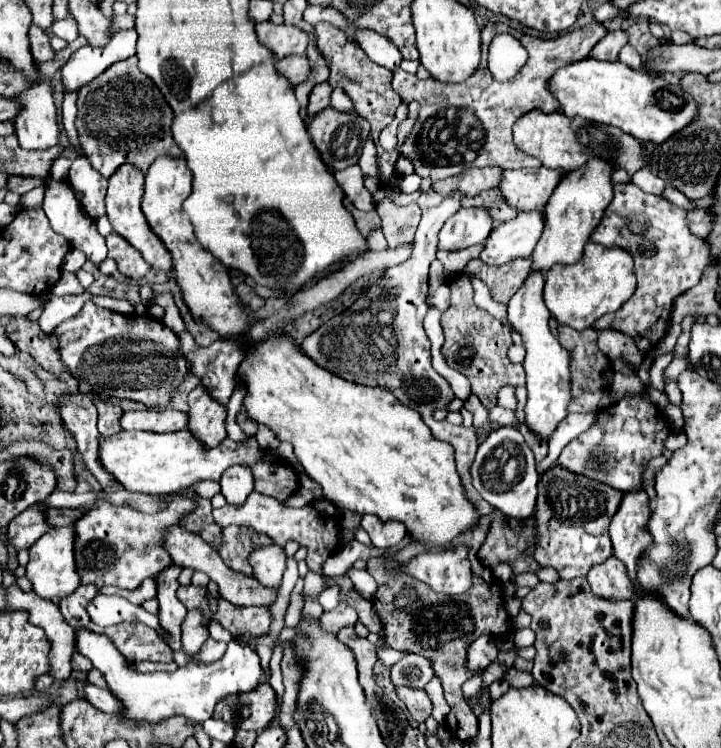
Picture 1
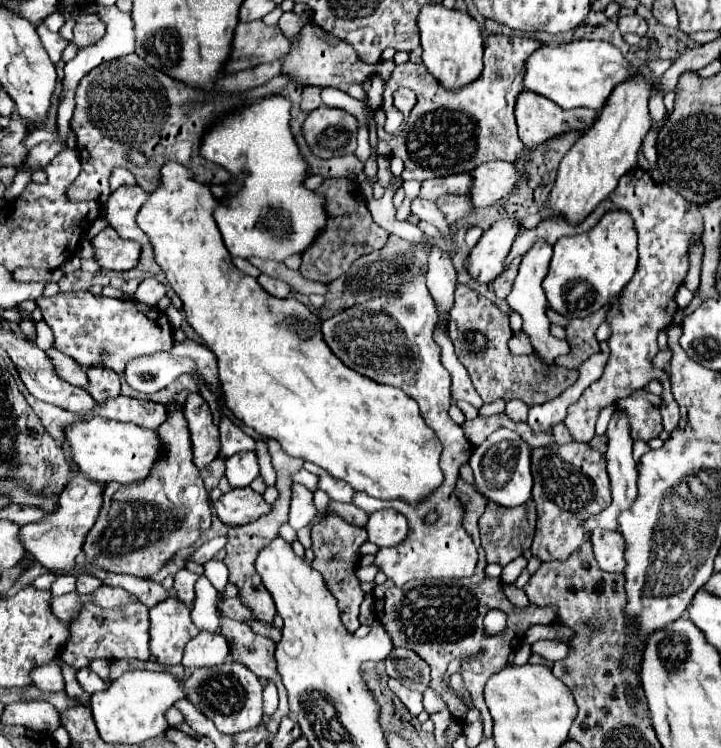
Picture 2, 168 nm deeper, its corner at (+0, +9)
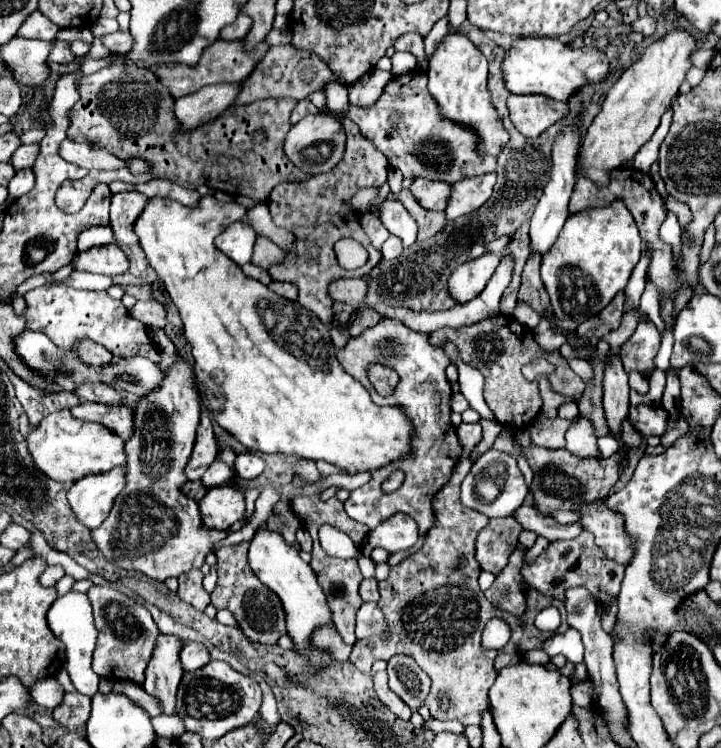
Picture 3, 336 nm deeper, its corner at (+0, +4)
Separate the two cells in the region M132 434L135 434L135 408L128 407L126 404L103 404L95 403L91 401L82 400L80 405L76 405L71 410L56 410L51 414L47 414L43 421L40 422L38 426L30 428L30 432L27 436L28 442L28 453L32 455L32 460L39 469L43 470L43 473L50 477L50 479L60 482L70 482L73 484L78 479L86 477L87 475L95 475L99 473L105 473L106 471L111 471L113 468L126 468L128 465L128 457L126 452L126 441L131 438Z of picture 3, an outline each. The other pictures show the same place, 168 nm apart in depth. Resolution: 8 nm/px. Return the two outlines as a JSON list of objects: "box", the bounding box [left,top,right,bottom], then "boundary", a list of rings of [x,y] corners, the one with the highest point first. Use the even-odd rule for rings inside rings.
[{"box":[70,400,135,442],"boundary":[[[82,400],[80,405],[76,405],[70,410],[73,417],[83,421],[91,421],[105,425],[116,433],[116,436],[122,437],[125,442],[135,434],[135,408],[128,407],[126,404],[103,404]]]},{"box":[27,410,128,484],"boundary":[[[56,410],[47,414],[38,426],[30,428],[27,436],[28,453],[50,479],[73,484],[87,475],[126,468],[128,457],[126,442],[111,429],[91,421],[73,417],[70,410]]]}]

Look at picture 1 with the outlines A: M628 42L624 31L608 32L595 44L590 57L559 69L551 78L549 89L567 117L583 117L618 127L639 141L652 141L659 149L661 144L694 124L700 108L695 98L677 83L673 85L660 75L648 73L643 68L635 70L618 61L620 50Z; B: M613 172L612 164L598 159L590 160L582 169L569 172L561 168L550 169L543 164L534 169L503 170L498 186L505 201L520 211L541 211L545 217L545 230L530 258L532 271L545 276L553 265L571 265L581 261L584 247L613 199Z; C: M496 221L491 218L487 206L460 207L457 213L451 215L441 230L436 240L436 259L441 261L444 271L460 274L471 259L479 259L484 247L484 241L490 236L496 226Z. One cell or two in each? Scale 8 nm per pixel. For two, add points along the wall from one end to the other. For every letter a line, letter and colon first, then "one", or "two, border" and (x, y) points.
A: two, border (589, 57), (596, 60), (617, 61)
B: two, border (568, 172), (553, 189), (545, 208), (541, 211)
C: two, border (483, 243), (477, 242), (459, 250), (442, 250), (440, 248), (436, 250)

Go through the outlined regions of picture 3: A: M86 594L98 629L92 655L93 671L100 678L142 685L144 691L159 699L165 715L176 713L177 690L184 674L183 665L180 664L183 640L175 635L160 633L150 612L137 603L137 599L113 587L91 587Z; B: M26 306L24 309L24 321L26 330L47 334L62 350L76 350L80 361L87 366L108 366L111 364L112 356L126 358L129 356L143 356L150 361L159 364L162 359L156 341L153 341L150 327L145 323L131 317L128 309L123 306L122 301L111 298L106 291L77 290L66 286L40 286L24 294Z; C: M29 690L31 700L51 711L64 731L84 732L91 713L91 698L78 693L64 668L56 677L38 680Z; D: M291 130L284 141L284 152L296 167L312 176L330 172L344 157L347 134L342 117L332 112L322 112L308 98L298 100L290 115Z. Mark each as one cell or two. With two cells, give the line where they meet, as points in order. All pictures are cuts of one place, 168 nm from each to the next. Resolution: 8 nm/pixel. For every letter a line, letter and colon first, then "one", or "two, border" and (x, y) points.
A: two, border (160, 633), (155, 638), (153, 652), (144, 668), (142, 684)
B: two, border (75, 348), (81, 340), (89, 339), (101, 344), (112, 355)
C: two, border (56, 677), (56, 681), (63, 689), (63, 696), (60, 703), (51, 711)
D: two, border (320, 111), (309, 113), (292, 125)

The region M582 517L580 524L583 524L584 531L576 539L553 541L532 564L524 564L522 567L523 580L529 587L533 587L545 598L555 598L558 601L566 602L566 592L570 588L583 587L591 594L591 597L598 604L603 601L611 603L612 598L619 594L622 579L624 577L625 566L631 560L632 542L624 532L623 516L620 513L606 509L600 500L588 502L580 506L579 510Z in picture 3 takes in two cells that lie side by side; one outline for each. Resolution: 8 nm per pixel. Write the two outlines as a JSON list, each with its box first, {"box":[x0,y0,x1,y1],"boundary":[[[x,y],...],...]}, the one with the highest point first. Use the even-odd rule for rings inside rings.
[{"box":[580,500,632,565],"boundary":[[[600,500],[580,506],[580,524],[594,536],[595,544],[603,550],[604,558],[615,564],[628,565],[632,542],[624,532],[623,516],[606,509]]]},{"box":[522,530,625,604],"boundary":[[[584,530],[576,539],[553,541],[532,564],[522,567],[523,580],[545,598],[555,598],[566,602],[566,592],[570,588],[583,587],[591,594],[598,604],[603,601],[611,603],[612,598],[619,594],[625,566],[615,564],[604,558],[603,550],[595,544],[594,536],[589,530]]]}]

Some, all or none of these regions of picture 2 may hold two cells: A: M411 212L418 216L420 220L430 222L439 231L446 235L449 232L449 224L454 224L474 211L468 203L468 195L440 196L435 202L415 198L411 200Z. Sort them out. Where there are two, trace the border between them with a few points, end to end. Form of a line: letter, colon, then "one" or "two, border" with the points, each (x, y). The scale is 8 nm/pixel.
A: two, border (434, 202), (443, 215), (443, 219), (448, 224)

